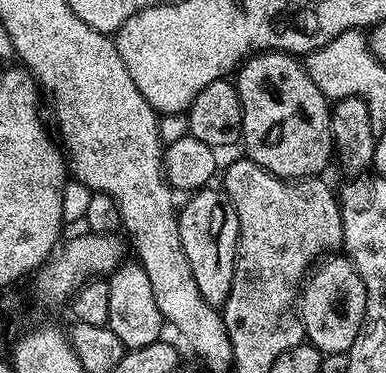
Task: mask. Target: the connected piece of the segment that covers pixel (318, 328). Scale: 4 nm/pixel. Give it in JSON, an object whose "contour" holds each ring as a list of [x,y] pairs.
{"contour":[[[339,257],[328,258],[314,268],[313,274],[306,280],[305,286],[302,288],[301,302],[297,307],[299,317],[303,321],[306,342],[312,343],[317,350],[328,355],[350,351],[353,341],[359,336],[359,330],[363,328],[363,321],[367,317],[367,290],[354,263],[346,257],[335,258]]]}

